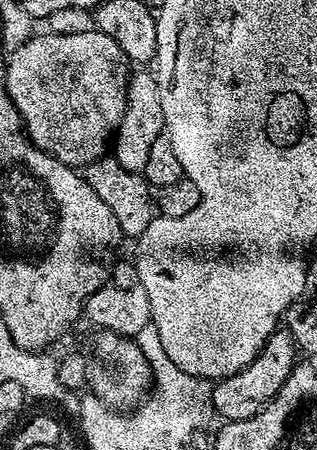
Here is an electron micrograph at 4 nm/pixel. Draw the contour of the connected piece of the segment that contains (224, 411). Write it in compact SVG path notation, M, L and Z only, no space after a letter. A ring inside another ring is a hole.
M277 327L276 331L266 338L260 347L260 352L242 370L224 376L215 381L210 388L210 408L217 412L221 421L245 420L261 412L274 398L274 394L282 386L282 382L290 373L292 367L298 363L298 349L296 342L287 327Z

